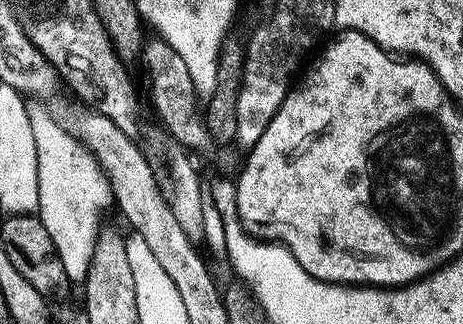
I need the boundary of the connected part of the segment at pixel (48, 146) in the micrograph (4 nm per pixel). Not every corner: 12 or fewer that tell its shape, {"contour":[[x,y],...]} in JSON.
{"contour":[[36,128],[37,213],[83,283],[113,188],[92,152]]}

